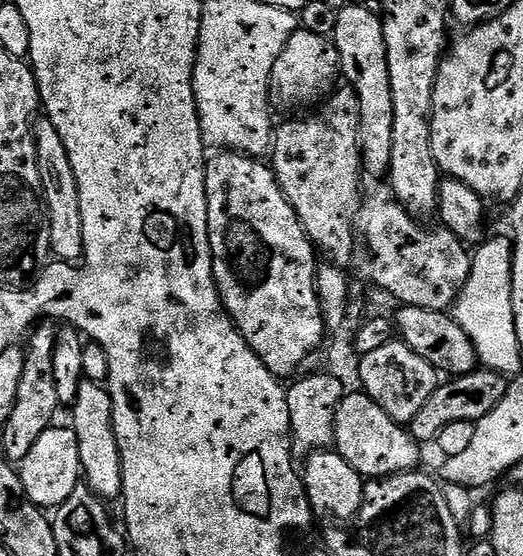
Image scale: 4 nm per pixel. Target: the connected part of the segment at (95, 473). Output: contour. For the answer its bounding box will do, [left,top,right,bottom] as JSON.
[69,379,123,502]

